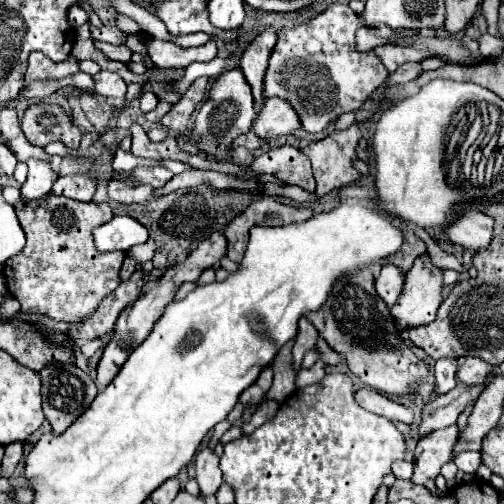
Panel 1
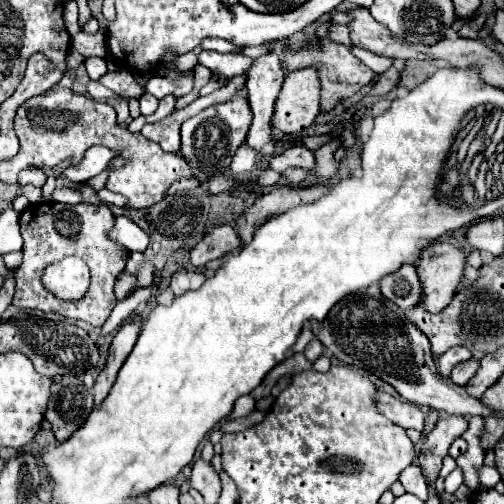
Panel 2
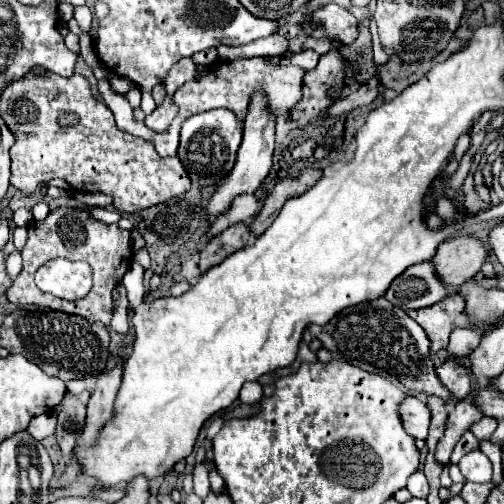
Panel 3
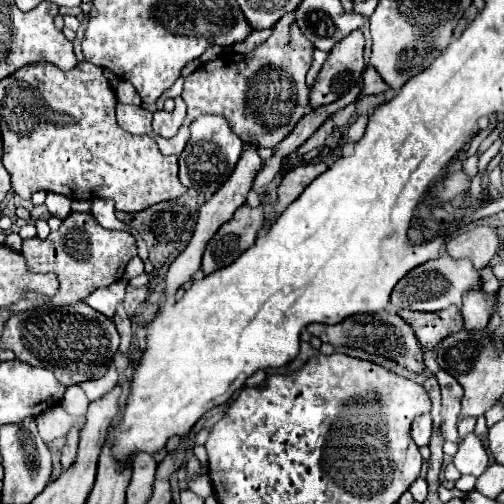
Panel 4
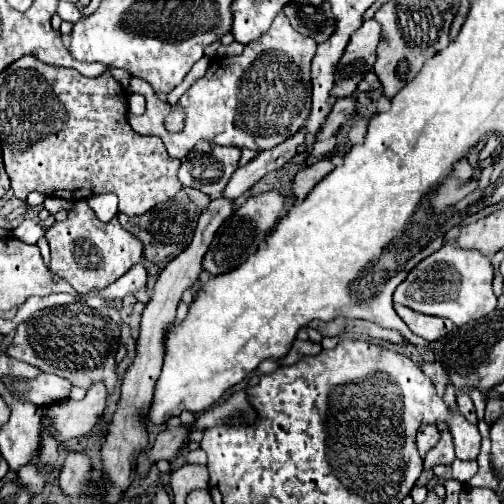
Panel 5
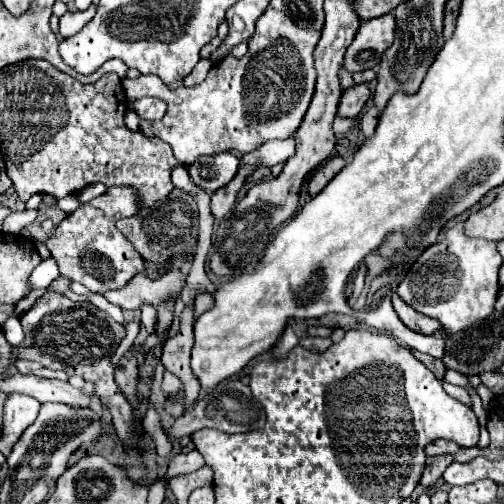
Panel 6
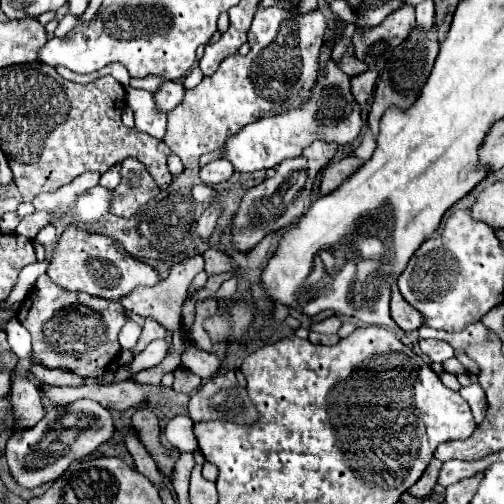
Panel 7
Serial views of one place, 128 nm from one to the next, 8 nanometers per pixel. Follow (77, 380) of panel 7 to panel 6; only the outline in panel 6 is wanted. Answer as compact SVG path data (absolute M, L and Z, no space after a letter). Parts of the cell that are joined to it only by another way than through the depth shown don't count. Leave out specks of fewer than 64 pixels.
M14 360L14 366L16 366L16 370L22 372L22 374L36 374L36 376L42 376L42 378L58 378L58 380L64 380L64 372L54 372L54 370L40 368L36 362Z

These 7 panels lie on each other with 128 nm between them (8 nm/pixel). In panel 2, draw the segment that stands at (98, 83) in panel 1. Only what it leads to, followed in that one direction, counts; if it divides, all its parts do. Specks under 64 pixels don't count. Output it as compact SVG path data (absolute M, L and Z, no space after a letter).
M120 70L120 72L106 72L104 78L98 80L102 86L112 90L114 94L120 94L124 98L140 98L144 94L144 88L134 80L132 72Z

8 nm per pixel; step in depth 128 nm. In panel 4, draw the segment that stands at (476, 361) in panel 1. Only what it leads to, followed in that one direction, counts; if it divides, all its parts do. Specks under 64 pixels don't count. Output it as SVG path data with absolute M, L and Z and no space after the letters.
M444 370L436 372L438 384L442 388L442 436L444 440L458 440L458 412L460 412L460 400L464 396L462 386Z

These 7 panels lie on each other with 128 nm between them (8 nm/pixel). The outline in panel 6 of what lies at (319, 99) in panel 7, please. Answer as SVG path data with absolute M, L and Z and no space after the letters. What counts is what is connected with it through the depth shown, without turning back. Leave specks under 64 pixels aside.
M294 138L272 140L268 144L262 144L256 152L244 154L242 162L248 162L248 164L260 162L262 166L274 166L278 162L284 162L284 160L292 158L294 154L296 154L296 142L294 142Z

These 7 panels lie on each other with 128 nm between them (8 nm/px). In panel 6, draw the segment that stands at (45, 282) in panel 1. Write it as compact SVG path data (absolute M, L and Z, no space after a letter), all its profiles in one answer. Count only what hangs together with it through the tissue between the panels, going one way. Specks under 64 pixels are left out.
M120 186L110 188L106 194L90 200L88 204L76 208L76 212L66 216L46 238L46 248L56 258L60 274L84 284L90 292L120 288L128 284L132 276L142 274L144 272L142 256L132 244L128 244L128 240L116 228L116 220L132 216L139 210L136 192L128 186Z

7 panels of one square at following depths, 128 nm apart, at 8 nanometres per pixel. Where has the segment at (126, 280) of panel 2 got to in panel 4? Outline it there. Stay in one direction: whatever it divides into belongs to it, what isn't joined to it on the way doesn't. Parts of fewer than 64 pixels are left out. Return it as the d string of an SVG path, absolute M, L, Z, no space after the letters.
M118 304L116 308L116 314L114 314L114 324L116 324L116 330L120 334L120 352L126 352L130 350L130 344L132 344L132 324L130 324L130 318L128 314L124 312L124 306Z

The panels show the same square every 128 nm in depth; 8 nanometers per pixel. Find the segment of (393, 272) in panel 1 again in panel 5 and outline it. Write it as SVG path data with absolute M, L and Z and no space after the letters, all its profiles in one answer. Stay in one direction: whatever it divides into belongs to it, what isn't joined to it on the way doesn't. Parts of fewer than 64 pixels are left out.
M450 240L438 252L412 268L406 280L396 288L394 302L422 314L450 318L456 326L462 326L490 314L496 308L492 278L492 264L486 256L476 250L462 250L456 240Z

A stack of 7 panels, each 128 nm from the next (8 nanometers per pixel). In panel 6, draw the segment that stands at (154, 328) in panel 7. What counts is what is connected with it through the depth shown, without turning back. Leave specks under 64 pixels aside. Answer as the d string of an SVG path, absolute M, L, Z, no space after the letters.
M142 306L142 324L148 330L148 334L154 334L154 326L156 326L156 308L154 306Z

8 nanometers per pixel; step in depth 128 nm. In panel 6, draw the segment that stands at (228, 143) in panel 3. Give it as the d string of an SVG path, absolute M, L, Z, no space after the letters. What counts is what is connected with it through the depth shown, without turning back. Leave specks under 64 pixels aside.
M220 152L214 156L200 156L186 170L196 186L200 186L206 192L216 192L236 176L238 164L240 162L234 154Z

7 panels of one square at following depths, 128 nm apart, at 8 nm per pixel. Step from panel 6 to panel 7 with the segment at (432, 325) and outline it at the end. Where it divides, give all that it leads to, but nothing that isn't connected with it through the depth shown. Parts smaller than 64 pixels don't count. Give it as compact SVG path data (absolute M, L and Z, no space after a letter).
M396 284L392 286L390 310L392 310L394 322L396 322L402 330L406 330L406 332L418 330L418 328L424 324L424 316L422 316L416 308L412 308L412 306L402 298L402 294L398 292L398 286L396 286Z

